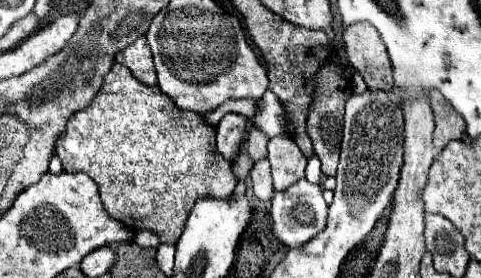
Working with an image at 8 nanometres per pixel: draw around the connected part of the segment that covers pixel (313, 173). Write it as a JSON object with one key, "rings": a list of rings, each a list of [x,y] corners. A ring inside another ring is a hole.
{"rings":[[[313,155],[307,163],[307,169],[305,169],[305,179],[309,183],[315,183],[315,185],[321,185],[321,161]]]}

